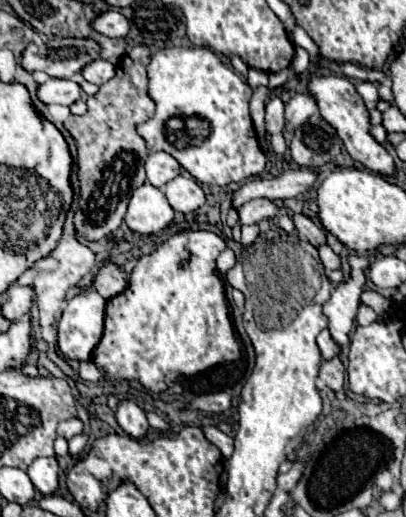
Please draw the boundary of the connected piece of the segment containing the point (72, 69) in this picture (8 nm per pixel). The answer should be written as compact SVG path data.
M56 37L46 47L28 45L22 53L22 67L26 71L46 71L50 77L72 79L84 69L84 65L100 57L100 45L92 39Z

